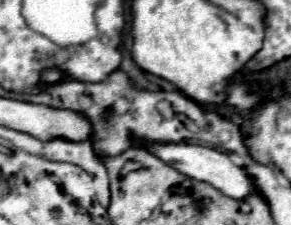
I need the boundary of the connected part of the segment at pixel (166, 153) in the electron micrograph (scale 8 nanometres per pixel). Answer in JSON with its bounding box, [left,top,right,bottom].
[147,142,257,200]

